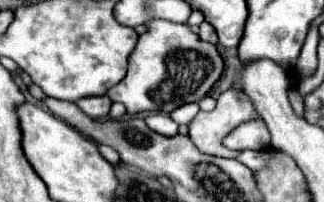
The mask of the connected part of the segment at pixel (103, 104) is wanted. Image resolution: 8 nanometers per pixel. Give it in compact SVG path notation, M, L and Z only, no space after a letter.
M102 95L102 97L84 97L80 101L76 101L76 105L92 119L100 119L100 117L106 117L110 113L110 107L112 107L112 101L108 95Z

